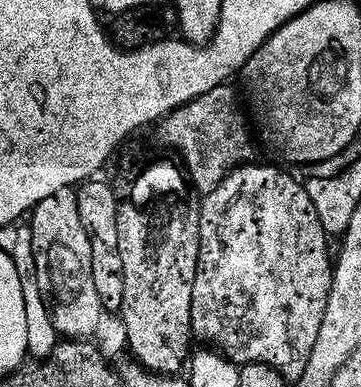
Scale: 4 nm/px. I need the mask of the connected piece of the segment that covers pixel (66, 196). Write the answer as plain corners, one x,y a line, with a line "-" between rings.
72,188
55,191
51,199
43,199
37,208
32,210
31,228
33,230
33,250
35,251
35,267
39,275
39,287
45,292
49,310
58,334
65,339
89,339
101,325
103,310
99,303
99,295
95,291
95,279
91,271
91,237
83,227
83,219
79,219
79,203
77,194

